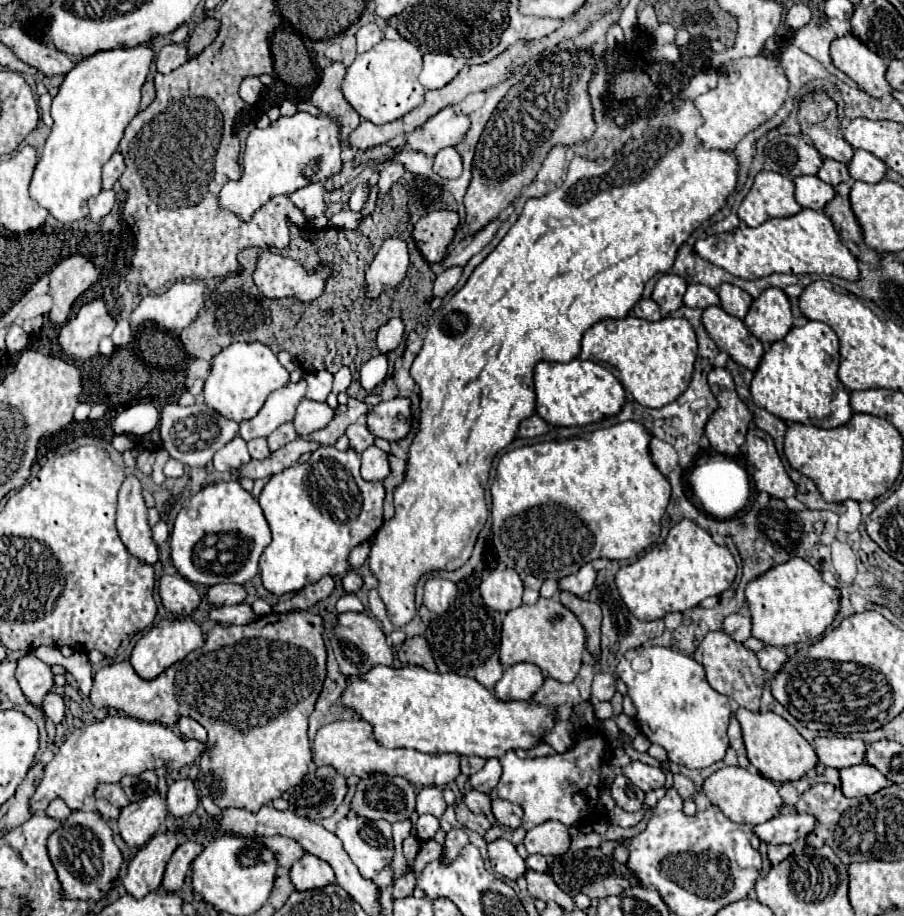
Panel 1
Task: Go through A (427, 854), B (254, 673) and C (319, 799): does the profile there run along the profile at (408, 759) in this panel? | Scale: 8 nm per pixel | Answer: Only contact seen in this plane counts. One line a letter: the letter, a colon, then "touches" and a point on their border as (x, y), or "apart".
A: apart
B: touches (312, 751)
C: touches (333, 768)

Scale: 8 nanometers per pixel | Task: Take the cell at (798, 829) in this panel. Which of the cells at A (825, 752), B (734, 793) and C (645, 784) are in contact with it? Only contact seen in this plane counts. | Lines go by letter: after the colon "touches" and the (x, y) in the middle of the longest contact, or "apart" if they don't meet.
A: apart
B: touches (767, 820)
C: apart

